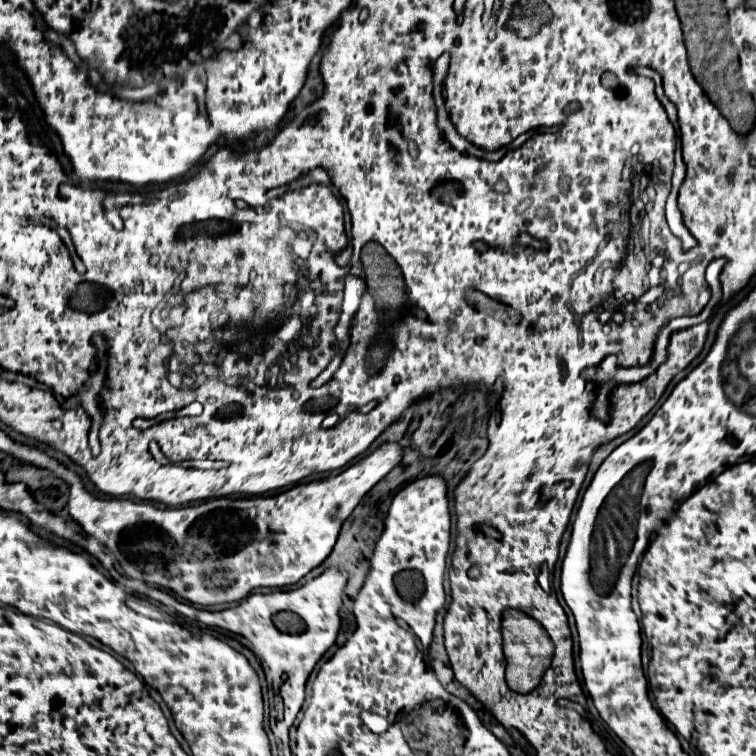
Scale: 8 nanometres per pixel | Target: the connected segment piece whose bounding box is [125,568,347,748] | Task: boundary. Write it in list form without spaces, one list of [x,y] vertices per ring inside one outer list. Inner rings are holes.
[[[327,568],[321,576],[305,582],[303,586],[299,586],[295,590],[273,590],[269,594],[259,594],[259,592],[249,594],[235,608],[225,608],[219,612],[195,608],[189,602],[181,602],[175,596],[171,596],[169,592],[159,590],[153,584],[139,582],[135,578],[125,578],[125,580],[127,580],[125,586],[137,590],[139,594],[143,594],[151,600],[157,600],[191,620],[203,622],[205,626],[223,628],[223,630],[241,634],[241,636],[249,638],[253,646],[257,646],[257,654],[261,656],[263,664],[267,664],[267,668],[271,670],[273,682],[279,684],[279,696],[283,700],[283,714],[281,714],[281,722],[273,722],[271,728],[273,728],[273,734],[277,738],[281,738],[281,742],[285,742],[285,748],[287,748],[289,728],[305,700],[305,682],[307,682],[309,674],[313,672],[315,664],[319,662],[319,658],[335,644],[337,632],[341,628],[339,610],[343,606],[343,594],[345,594],[345,586],[347,586],[347,578],[343,576],[343,572],[337,568]],[[279,610],[293,610],[295,614],[299,614],[305,620],[307,630],[301,634],[285,634],[285,632],[277,630],[273,624],[273,614],[277,614]]]

